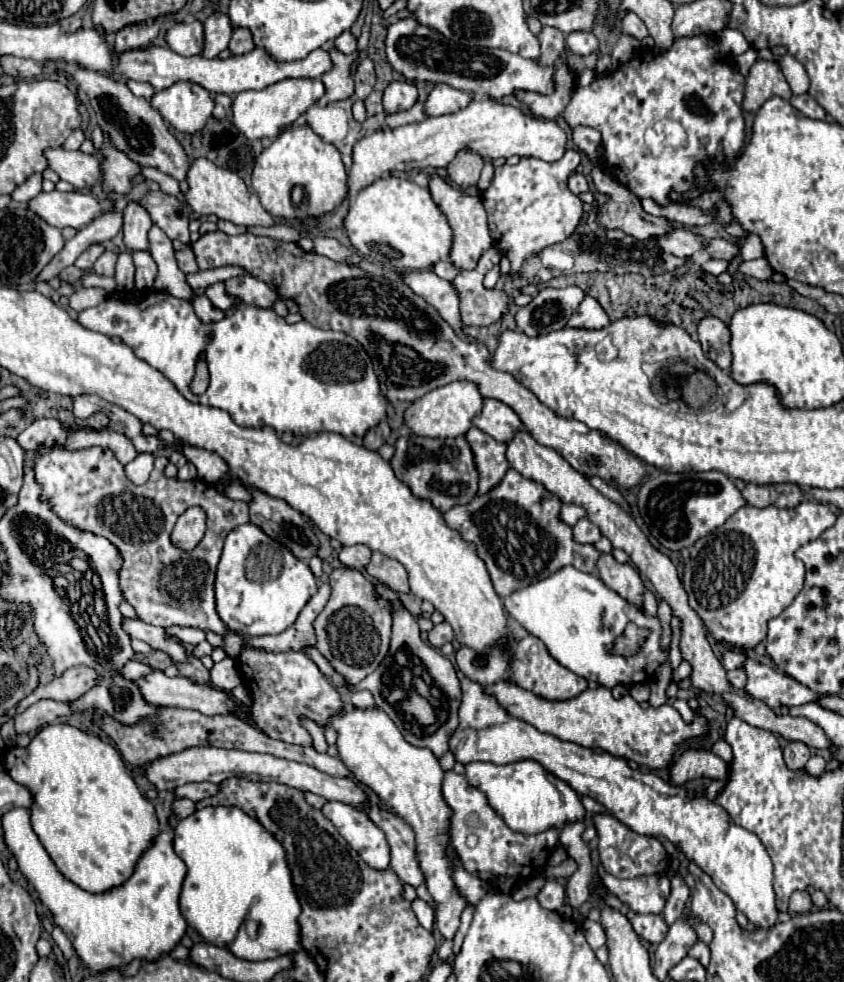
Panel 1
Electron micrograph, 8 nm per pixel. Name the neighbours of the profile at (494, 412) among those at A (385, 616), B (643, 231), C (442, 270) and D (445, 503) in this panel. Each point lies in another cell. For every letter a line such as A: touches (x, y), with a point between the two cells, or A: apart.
A: apart
B: apart
C: apart
D: apart

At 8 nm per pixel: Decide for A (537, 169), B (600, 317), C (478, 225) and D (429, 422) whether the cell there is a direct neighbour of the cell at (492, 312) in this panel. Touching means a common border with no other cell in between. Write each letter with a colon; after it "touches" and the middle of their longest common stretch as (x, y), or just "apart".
A: touches (497, 249)
B: apart
C: touches (477, 261)
D: apart

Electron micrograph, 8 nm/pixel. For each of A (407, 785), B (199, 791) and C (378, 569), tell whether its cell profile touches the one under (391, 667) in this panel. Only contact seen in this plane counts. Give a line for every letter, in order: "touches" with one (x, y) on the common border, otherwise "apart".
A: touches (403, 735)
B: apart
C: touches (387, 586)

